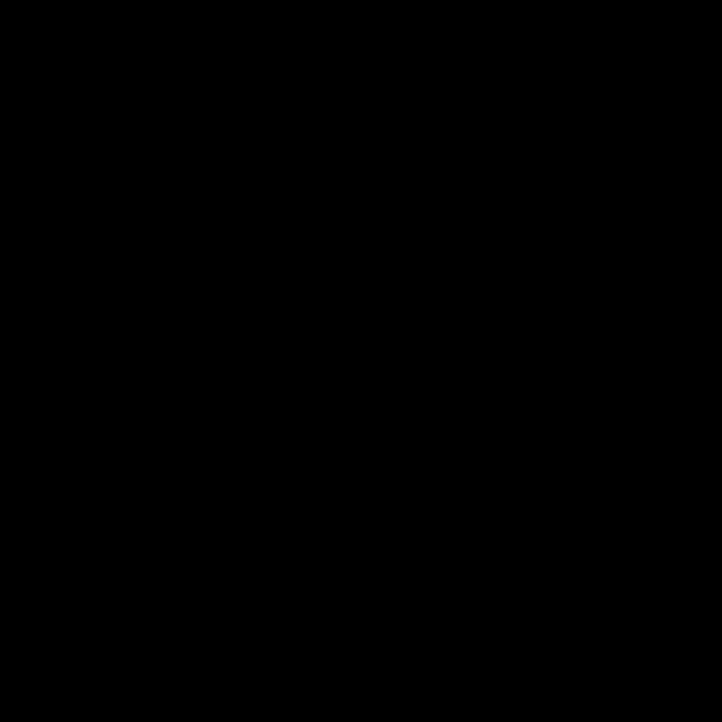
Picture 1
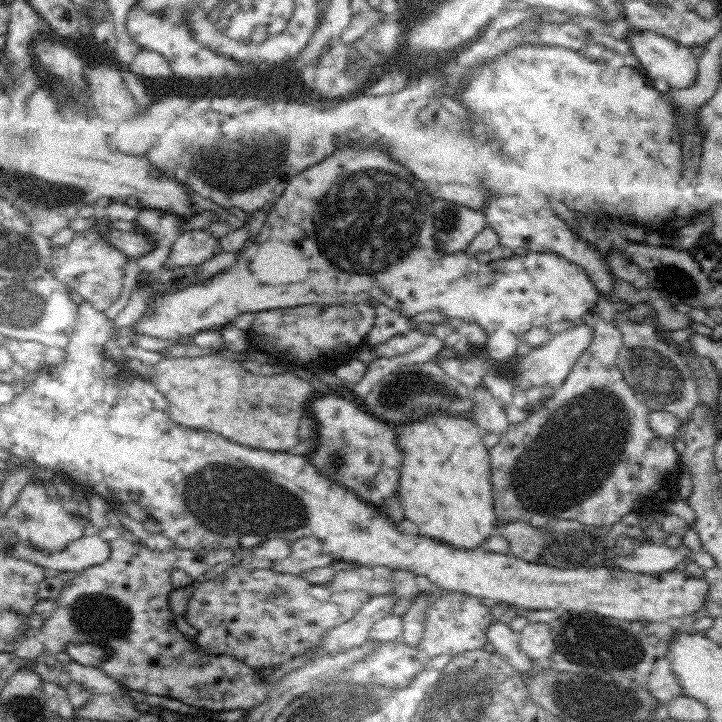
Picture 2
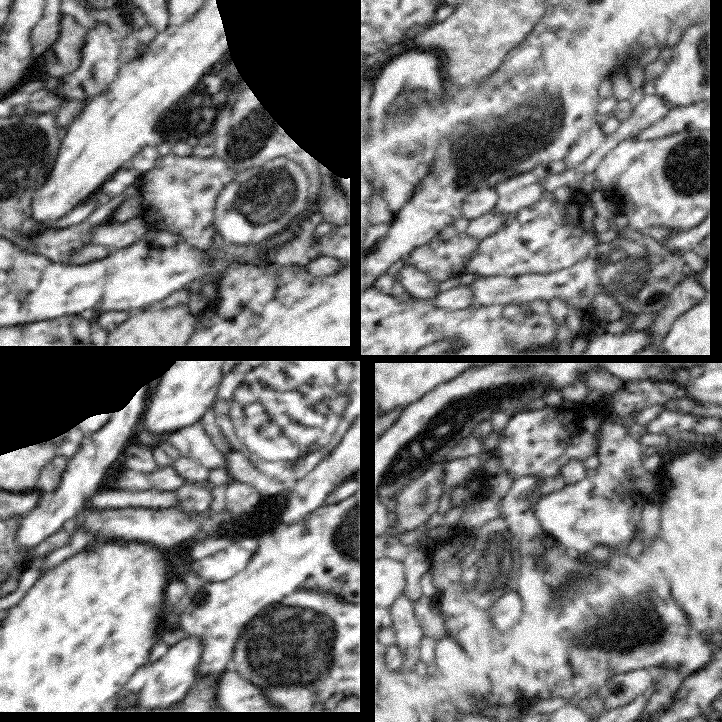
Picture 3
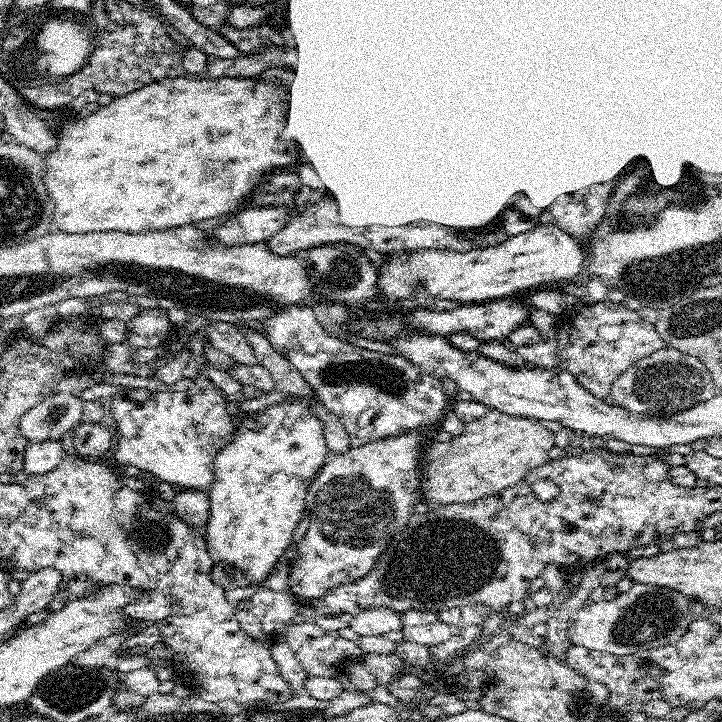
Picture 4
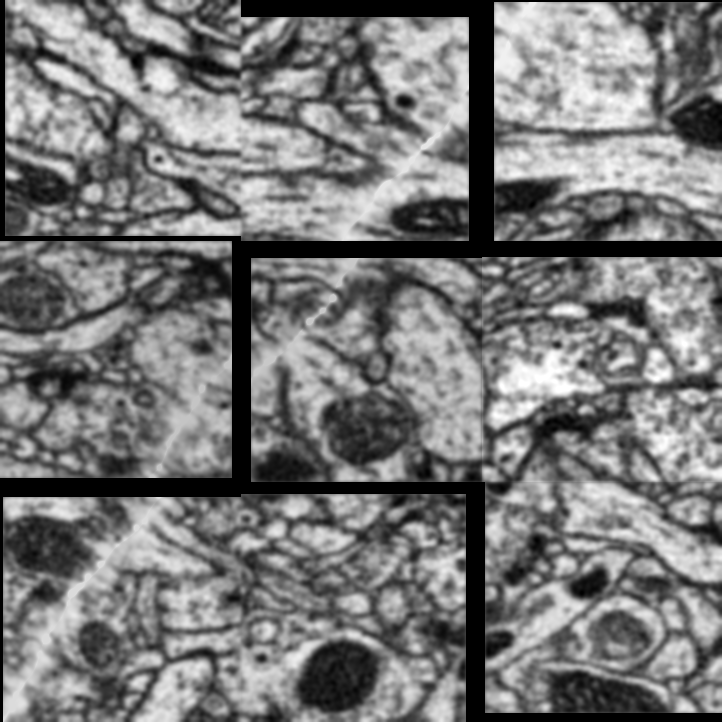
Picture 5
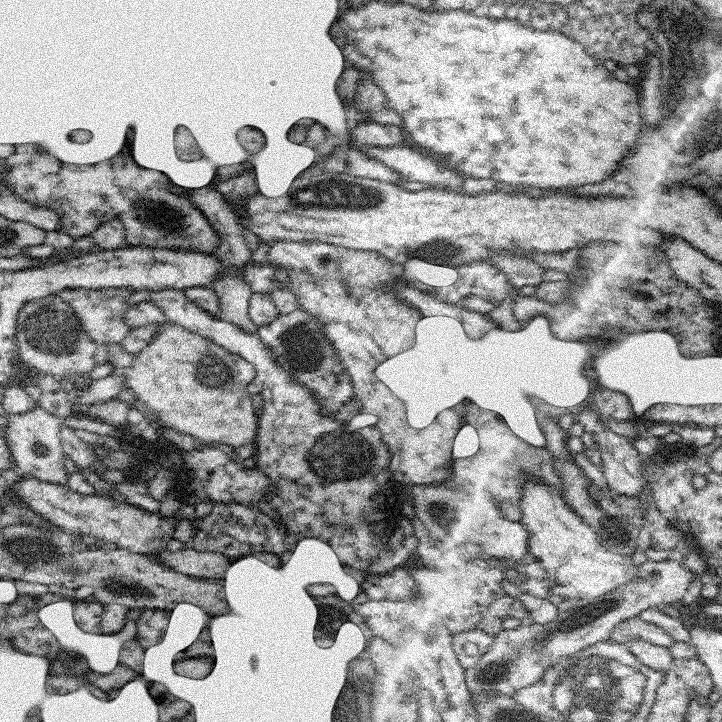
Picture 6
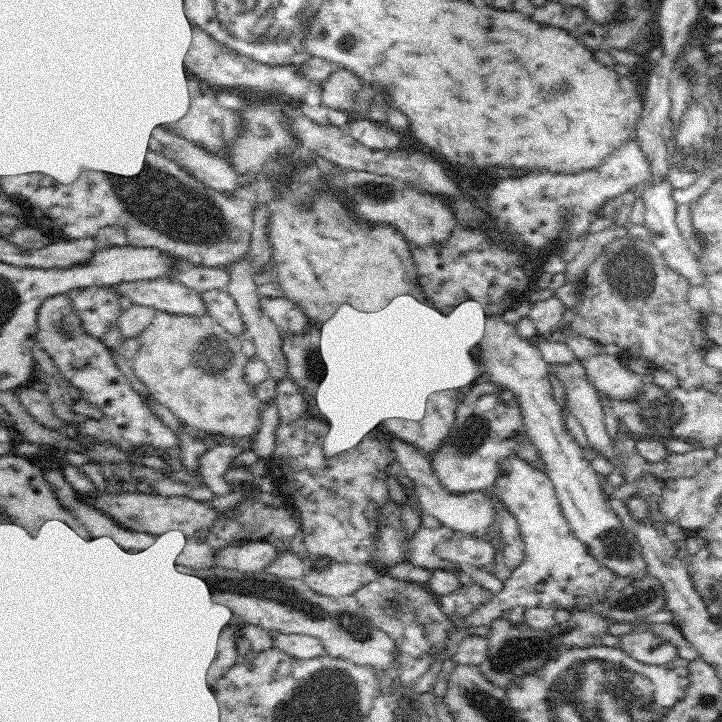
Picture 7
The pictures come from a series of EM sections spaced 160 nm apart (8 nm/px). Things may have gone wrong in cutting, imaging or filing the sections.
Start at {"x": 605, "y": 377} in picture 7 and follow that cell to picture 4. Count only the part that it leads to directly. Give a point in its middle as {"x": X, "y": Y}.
{"x": 40, "y": 457}

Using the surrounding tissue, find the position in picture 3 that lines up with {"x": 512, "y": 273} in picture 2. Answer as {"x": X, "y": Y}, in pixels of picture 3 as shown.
{"x": 570, "y": 410}

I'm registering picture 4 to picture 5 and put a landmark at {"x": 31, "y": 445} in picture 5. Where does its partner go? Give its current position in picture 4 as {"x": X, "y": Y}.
{"x": 652, "y": 536}

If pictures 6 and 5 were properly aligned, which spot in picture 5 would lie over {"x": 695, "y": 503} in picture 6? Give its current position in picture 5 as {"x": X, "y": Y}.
{"x": 708, "y": 471}

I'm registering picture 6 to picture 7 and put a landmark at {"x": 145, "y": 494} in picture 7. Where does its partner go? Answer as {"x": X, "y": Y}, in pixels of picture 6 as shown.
{"x": 142, "y": 501}

